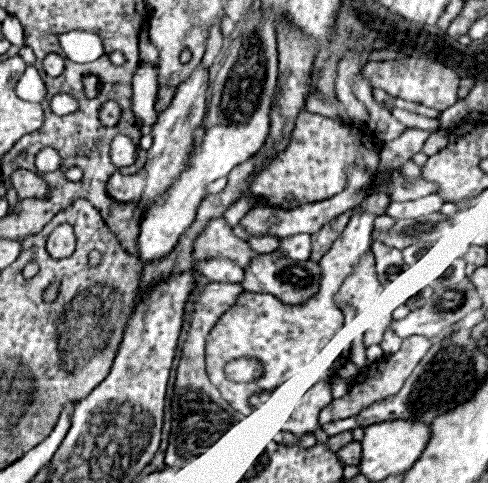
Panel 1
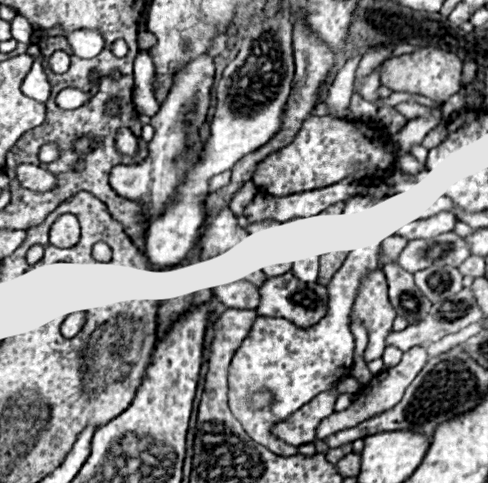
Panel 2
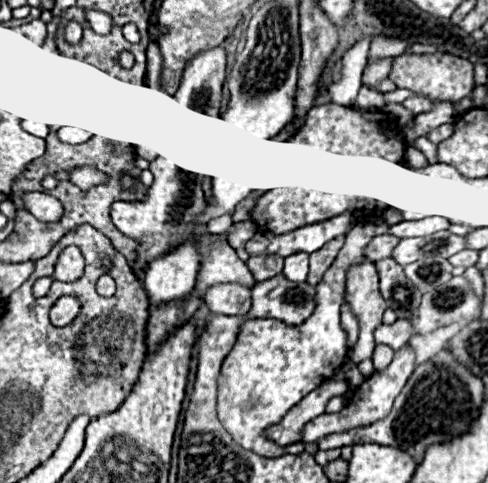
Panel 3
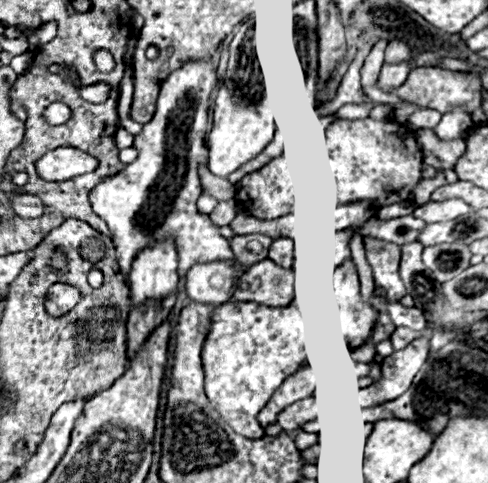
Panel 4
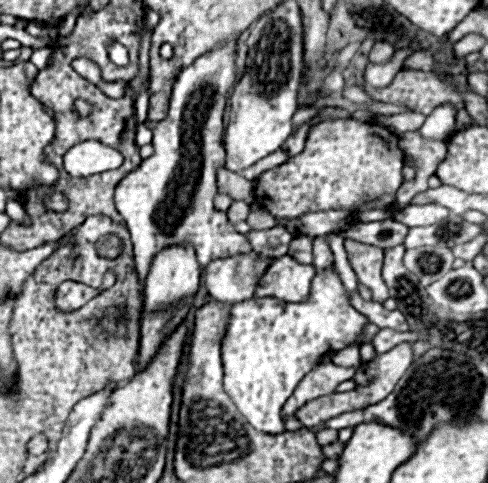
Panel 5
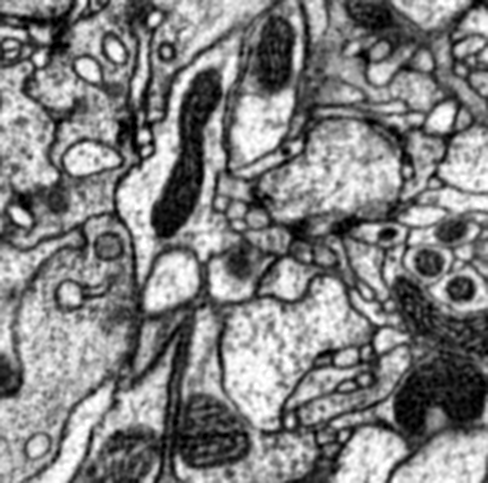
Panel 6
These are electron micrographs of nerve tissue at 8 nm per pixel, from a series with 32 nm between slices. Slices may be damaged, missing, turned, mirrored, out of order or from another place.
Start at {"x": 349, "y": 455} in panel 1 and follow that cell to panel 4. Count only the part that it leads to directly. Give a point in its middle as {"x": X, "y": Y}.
{"x": 312, "y": 456}

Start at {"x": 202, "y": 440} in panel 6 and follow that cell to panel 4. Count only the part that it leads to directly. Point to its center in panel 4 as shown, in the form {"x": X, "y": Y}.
{"x": 199, "y": 451}

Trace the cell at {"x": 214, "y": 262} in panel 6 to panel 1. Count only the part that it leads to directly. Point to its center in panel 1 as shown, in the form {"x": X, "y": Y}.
{"x": 216, "y": 270}

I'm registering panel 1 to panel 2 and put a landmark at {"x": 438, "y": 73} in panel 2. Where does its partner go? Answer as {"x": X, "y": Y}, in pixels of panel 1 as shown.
{"x": 436, "y": 85}

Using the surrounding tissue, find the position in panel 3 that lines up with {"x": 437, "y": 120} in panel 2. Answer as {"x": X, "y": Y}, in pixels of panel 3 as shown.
{"x": 446, "y": 117}

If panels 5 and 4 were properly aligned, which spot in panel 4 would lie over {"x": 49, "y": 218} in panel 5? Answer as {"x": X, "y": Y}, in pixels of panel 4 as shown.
{"x": 26, "y": 222}

